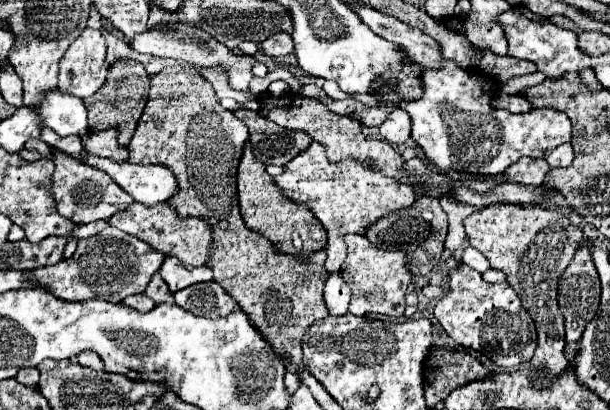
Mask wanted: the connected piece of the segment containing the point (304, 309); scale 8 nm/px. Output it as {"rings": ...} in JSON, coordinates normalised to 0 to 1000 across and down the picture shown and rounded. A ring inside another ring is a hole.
{"rings":[[[302,159],[269,163],[259,183],[246,198],[246,232],[236,261],[236,276],[226,295],[220,334],[210,354],[213,398],[262,398],[285,417],[295,466],[275,490],[298,529],[318,524],[331,529],[344,544],[351,563],[351,607],[341,651],[351,661],[351,680],[380,715],[387,739],[407,763],[413,793],[436,822],[446,851],[466,876],[466,890],[475,910],[489,915],[498,905],[495,890],[495,817],[518,778],[538,768],[538,749],[531,744],[531,695],[538,680],[538,661],[531,651],[534,607],[508,617],[502,627],[479,627],[459,617],[446,588],[439,588],[430,568],[407,559],[407,549],[393,529],[390,510],[390,471],[387,471],[387,407],[397,378],[397,359],[407,339],[407,315],[400,295],[393,295],[380,271],[364,266],[354,237],[351,212],[318,168]],[[472,715],[472,749],[456,749],[456,724]]]}

